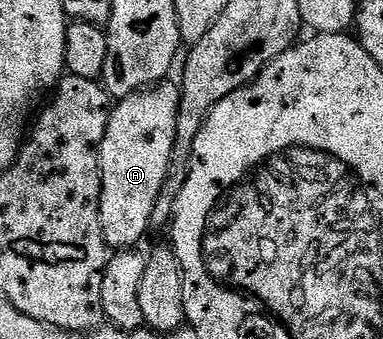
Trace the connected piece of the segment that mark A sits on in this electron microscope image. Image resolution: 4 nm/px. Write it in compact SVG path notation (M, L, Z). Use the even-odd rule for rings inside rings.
M163 82L152 88L133 92L113 105L106 137L102 140L102 229L107 249L130 250L151 231L149 219L156 200L160 198L172 161L173 144L176 142L177 116L181 108L181 94L177 83Z

